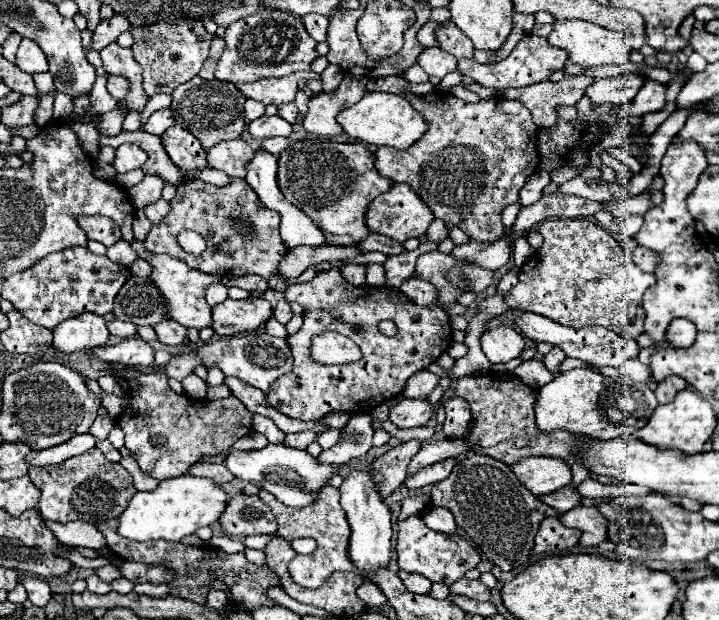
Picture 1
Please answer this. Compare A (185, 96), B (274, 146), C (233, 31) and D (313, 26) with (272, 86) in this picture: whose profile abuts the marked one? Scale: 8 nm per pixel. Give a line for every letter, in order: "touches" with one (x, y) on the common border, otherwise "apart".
A: touches (240, 92)
B: apart
C: touches (272, 76)
D: apart

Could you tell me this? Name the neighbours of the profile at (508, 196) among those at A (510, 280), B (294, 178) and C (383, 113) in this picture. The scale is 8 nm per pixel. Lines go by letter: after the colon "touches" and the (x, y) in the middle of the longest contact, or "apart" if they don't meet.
A: apart
B: touches (378, 173)
C: touches (421, 117)

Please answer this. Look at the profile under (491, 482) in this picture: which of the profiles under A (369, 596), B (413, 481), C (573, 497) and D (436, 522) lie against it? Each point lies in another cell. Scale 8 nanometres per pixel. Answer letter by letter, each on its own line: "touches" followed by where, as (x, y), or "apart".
A: apart
B: touches (447, 476)
C: touches (549, 505)
D: touches (449, 511)

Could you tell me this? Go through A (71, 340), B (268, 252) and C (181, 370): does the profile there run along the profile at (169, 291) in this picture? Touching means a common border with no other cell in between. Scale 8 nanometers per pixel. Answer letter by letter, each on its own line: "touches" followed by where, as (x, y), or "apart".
A: apart
B: touches (186, 264)
C: apart

